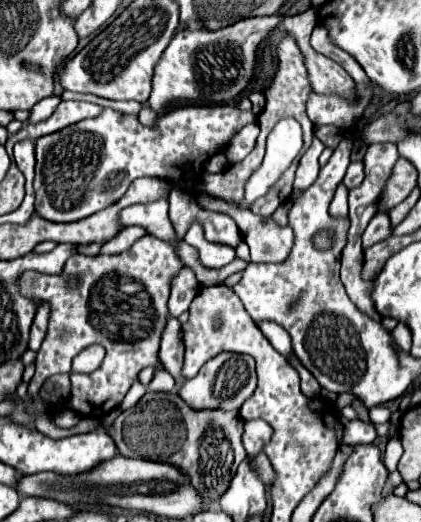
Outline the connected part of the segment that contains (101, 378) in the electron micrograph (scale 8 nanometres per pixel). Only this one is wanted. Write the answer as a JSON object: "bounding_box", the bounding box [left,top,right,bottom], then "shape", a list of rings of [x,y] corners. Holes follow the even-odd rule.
{"bounding_box":[20,236,178,416],"shape":[[[154,236],[140,238],[130,250],[116,256],[72,254],[58,276],[24,272],[20,278],[20,292],[38,300],[38,304],[48,302],[52,308],[48,334],[38,350],[36,374],[28,386],[28,396],[32,398],[34,406],[38,410],[46,408],[46,402],[38,398],[38,390],[42,388],[44,380],[52,374],[68,372],[72,380],[68,408],[84,416],[104,416],[122,402],[142,368],[154,366],[156,370],[162,370],[158,350],[170,316],[166,302],[170,280],[176,272],[178,256],[174,246]],[[68,276],[78,276],[76,288],[66,286]],[[122,302],[128,302],[128,308],[122,308]],[[90,344],[102,344],[106,348],[104,362],[92,374],[74,374],[70,368],[72,358]]]}

